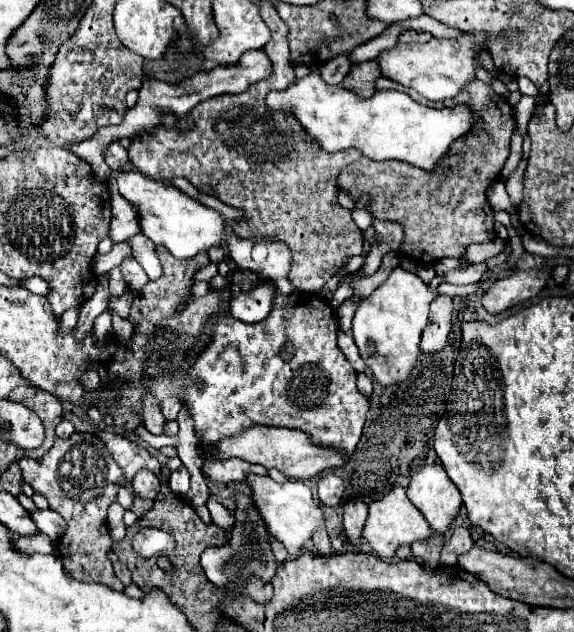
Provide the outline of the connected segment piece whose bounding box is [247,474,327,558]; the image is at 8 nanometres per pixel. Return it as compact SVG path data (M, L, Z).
M253 474L247 476L247 482L253 488L253 500L257 500L257 508L261 508L265 522L269 524L271 536L285 544L291 558L297 558L301 548L313 538L317 528L327 524L321 506L313 500L311 488L305 482L293 478L289 478L285 484L279 484L271 476L253 476Z

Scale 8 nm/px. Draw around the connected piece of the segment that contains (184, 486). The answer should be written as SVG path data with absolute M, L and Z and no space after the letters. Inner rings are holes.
M187 468L175 470L169 477L169 487L177 496L185 496L190 488L190 474Z

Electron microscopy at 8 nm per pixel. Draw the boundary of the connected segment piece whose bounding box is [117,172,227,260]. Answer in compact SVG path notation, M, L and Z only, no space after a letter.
M119 172L117 186L121 196L137 206L141 232L155 244L165 246L175 258L187 260L199 252L209 252L211 248L223 246L227 242L227 224L223 216L217 210L185 196L173 184L153 180L141 172Z

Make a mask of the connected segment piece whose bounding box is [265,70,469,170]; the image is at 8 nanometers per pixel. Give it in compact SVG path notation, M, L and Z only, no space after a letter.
M311 70L305 78L295 80L287 90L271 90L265 102L269 110L293 116L327 152L357 148L371 160L393 158L423 170L433 170L435 162L445 154L445 148L469 128L469 108L427 108L397 90L377 92L377 96L365 100L343 86L327 84L319 70Z

